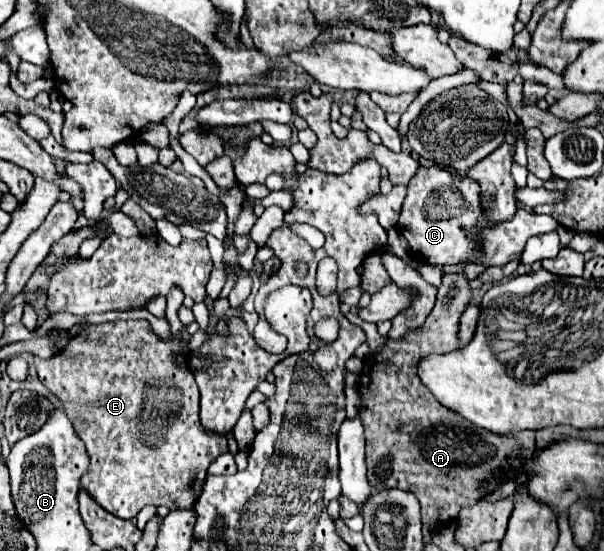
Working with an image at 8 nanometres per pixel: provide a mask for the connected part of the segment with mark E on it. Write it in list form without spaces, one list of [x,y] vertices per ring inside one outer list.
[[[171,288],[167,296],[167,322],[171,340],[165,342],[157,336],[149,320],[127,320],[95,324],[81,334],[73,336],[69,346],[57,352],[51,360],[35,358],[39,380],[61,400],[65,414],[75,426],[77,436],[83,440],[89,454],[89,468],[81,476],[81,486],[117,518],[133,520],[145,506],[167,506],[169,510],[189,510],[201,496],[209,464],[227,448],[225,436],[207,432],[199,422],[199,388],[193,374],[177,362],[185,348],[196,350],[207,340],[205,332],[195,332],[189,342],[183,342],[177,310],[183,304],[183,292]]]

